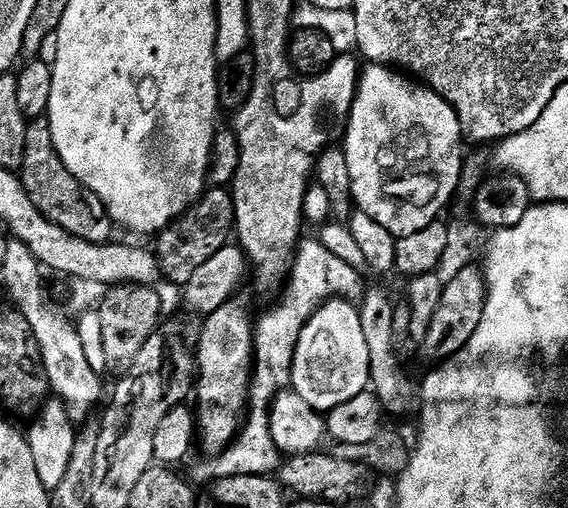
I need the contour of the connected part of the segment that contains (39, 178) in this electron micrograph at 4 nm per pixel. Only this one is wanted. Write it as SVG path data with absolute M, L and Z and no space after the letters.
M51 135L47 139L25 137L25 156L19 168L19 178L38 211L68 235L86 239L89 243L103 243L110 238L111 220L101 199L82 190L77 180L65 170L53 149Z

